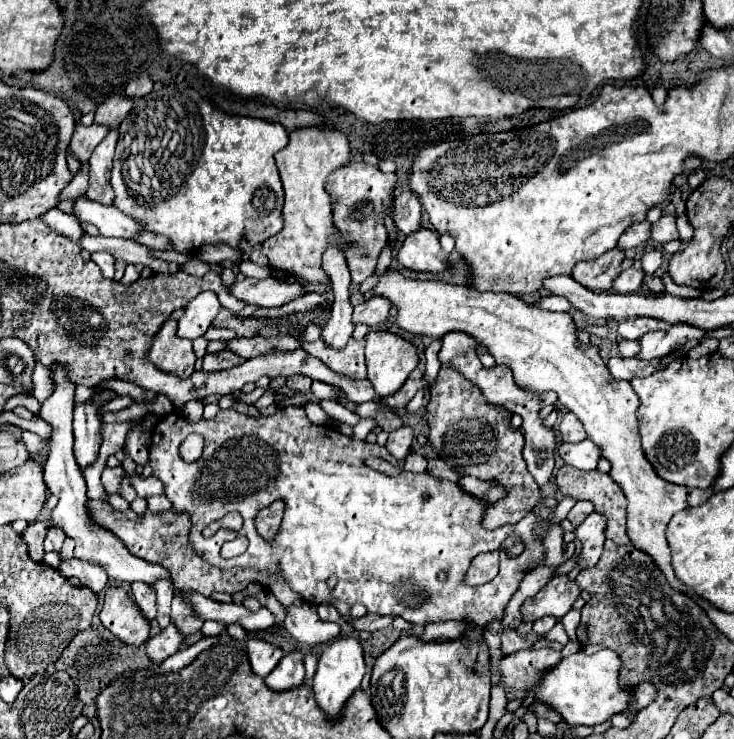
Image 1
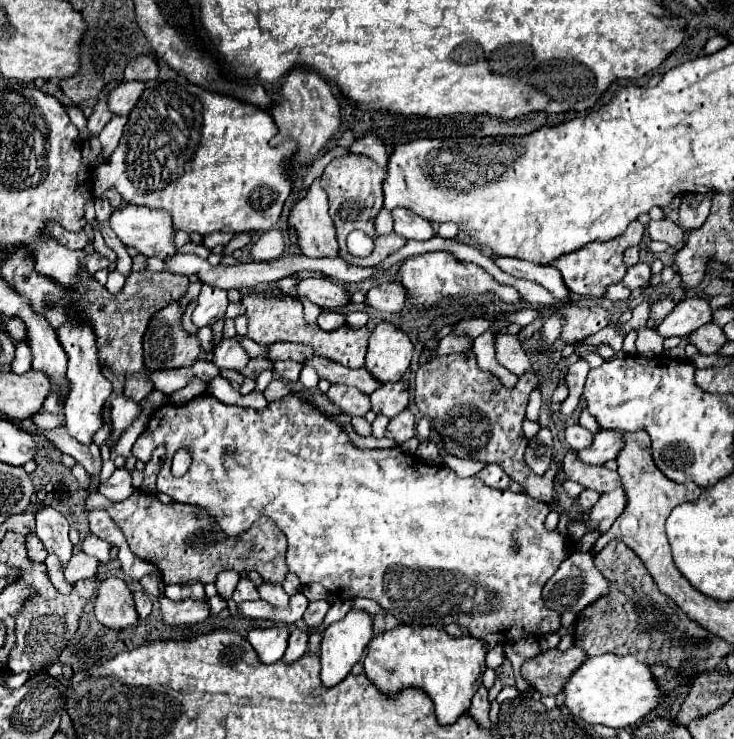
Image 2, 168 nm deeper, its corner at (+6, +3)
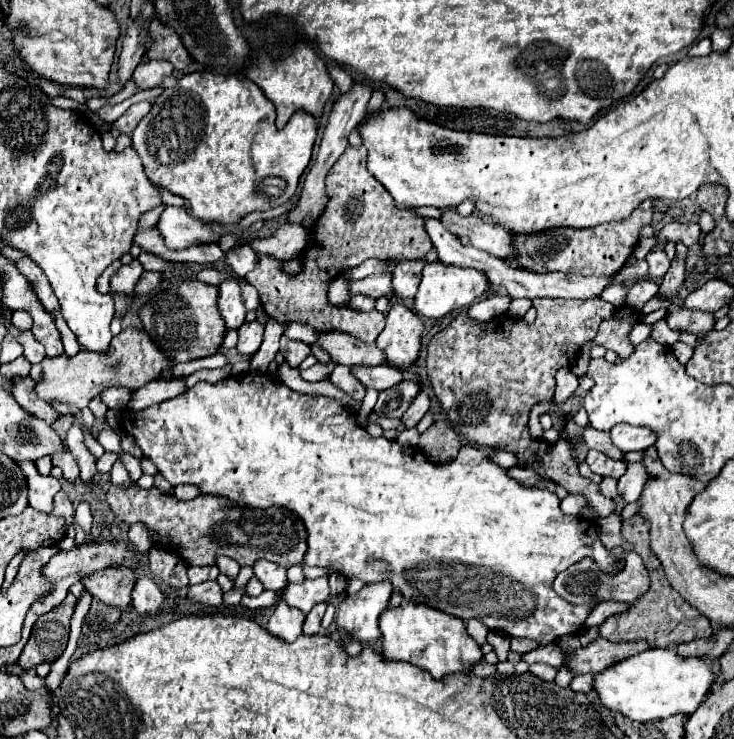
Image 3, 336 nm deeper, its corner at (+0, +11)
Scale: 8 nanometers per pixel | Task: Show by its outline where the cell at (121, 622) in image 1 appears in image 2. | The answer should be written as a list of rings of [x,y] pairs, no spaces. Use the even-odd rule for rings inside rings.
[[[117,577],[105,579],[95,597],[95,615],[109,629],[127,629],[137,623],[133,593],[127,583]]]

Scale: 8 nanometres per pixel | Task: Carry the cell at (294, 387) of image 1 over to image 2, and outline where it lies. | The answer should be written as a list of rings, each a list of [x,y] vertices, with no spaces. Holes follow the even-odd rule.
[[[273,361],[273,371],[277,377],[285,379],[285,381],[297,381],[299,373],[301,373],[303,365],[297,361]]]

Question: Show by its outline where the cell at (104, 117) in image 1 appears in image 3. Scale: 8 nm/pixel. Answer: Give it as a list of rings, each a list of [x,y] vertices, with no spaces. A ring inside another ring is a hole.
[[[147,61],[135,69],[133,81],[139,89],[153,89],[153,87],[159,87],[171,75],[171,71],[173,71],[173,65],[165,61]]]

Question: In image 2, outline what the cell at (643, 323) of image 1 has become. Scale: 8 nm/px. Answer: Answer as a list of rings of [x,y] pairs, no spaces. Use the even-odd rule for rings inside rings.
[[[659,299],[659,301],[655,301],[653,305],[651,305],[651,317],[649,317],[649,321],[651,323],[659,323],[659,321],[663,321],[669,313],[671,313],[671,309],[675,307],[675,301],[673,299]]]

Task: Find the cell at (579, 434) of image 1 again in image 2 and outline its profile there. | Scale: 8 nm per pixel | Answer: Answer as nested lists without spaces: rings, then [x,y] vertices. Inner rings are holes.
[[[571,425],[567,427],[565,431],[565,437],[567,437],[567,443],[571,445],[573,451],[581,451],[581,449],[587,449],[593,441],[593,433],[589,433],[585,427],[581,425]]]

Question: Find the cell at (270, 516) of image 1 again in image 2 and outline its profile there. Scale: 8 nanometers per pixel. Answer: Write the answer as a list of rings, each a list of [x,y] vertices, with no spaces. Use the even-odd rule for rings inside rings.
[[[133,491],[125,501],[113,503],[101,493],[91,493],[85,501],[87,509],[105,509],[111,519],[123,531],[129,549],[143,561],[149,561],[159,567],[167,585],[173,583],[213,583],[217,573],[233,569],[237,573],[257,571],[267,583],[283,583],[287,575],[287,539],[285,533],[269,519],[257,519],[243,535],[225,537],[215,519],[195,505],[185,503],[161,503],[155,495]]]

